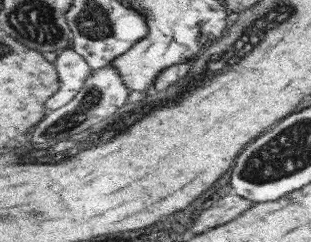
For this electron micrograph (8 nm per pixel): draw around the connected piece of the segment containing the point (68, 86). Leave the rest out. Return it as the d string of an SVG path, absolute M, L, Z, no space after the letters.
M73 48L64 49L54 63L61 80L61 87L58 93L46 101L48 112L58 110L72 102L72 99L81 93L81 88L88 77L92 75L92 68L87 64L87 60Z

